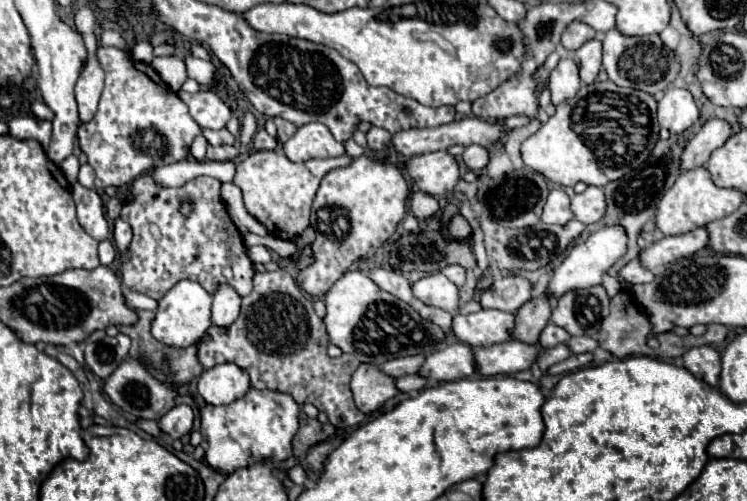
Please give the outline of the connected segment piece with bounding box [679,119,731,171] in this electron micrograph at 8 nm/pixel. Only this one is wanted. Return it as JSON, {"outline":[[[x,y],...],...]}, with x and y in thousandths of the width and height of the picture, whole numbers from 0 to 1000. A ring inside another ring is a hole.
{"outline":[[[965,238],[946,242],[938,253],[938,261],[914,297],[909,337],[914,341],[914,337],[928,337],[928,333],[944,329],[949,321],[949,309],[960,293],[965,293],[976,273],[979,273],[979,253],[971,242],[965,242]]]}

